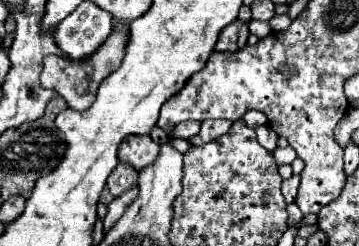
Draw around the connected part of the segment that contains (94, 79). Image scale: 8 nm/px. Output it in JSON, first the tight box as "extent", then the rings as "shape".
{"extent":[40,30,128,110],"shape":[[[112,30],[112,34],[108,36],[108,42],[104,42],[104,46],[100,46],[100,52],[96,52],[96,58],[92,58],[92,62],[72,62],[72,60],[64,60],[60,56],[48,56],[44,60],[44,70],[40,74],[40,82],[44,88],[56,90],[70,108],[82,110],[92,106],[94,98],[96,98],[96,88],[98,84],[112,74],[124,58],[124,48],[128,42],[128,34],[120,34],[120,30]]]}

